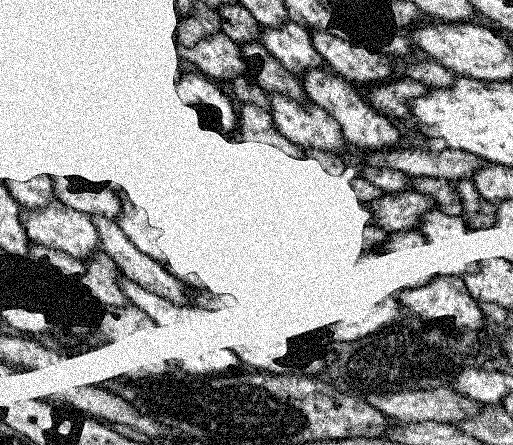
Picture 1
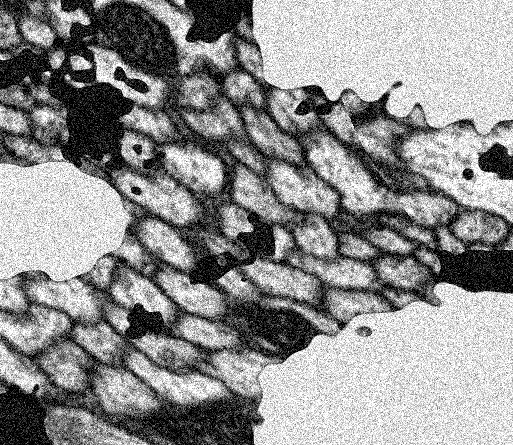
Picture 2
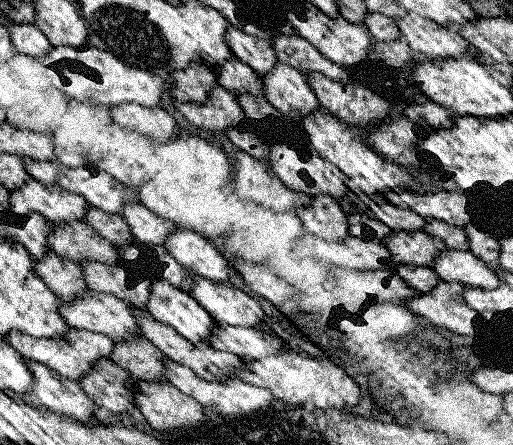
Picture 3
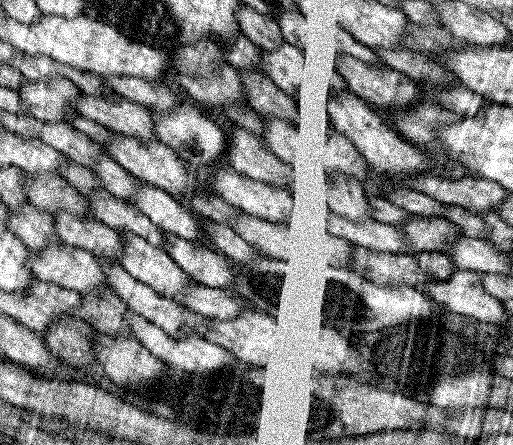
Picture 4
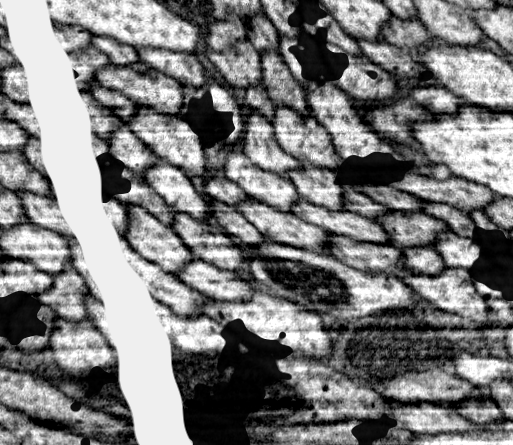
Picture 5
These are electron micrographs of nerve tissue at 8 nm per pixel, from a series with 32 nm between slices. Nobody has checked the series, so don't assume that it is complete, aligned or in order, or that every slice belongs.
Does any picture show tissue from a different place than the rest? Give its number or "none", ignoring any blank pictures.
none

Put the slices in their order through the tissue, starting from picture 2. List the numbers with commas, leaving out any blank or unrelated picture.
2, 3, 4, 5, 1

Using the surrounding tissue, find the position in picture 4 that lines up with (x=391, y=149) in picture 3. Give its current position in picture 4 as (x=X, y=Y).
(x=421, y=136)

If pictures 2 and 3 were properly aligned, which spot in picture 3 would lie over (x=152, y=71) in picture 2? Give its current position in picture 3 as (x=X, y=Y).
(x=150, y=70)

